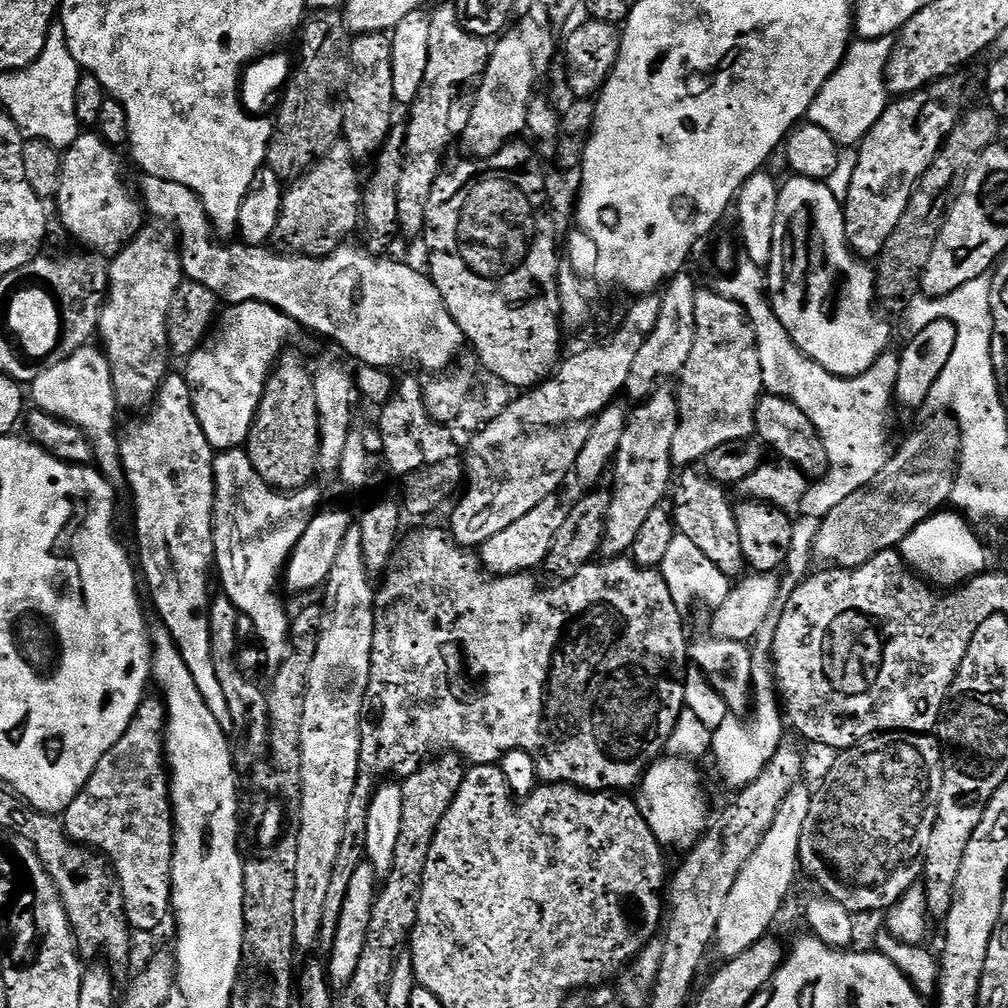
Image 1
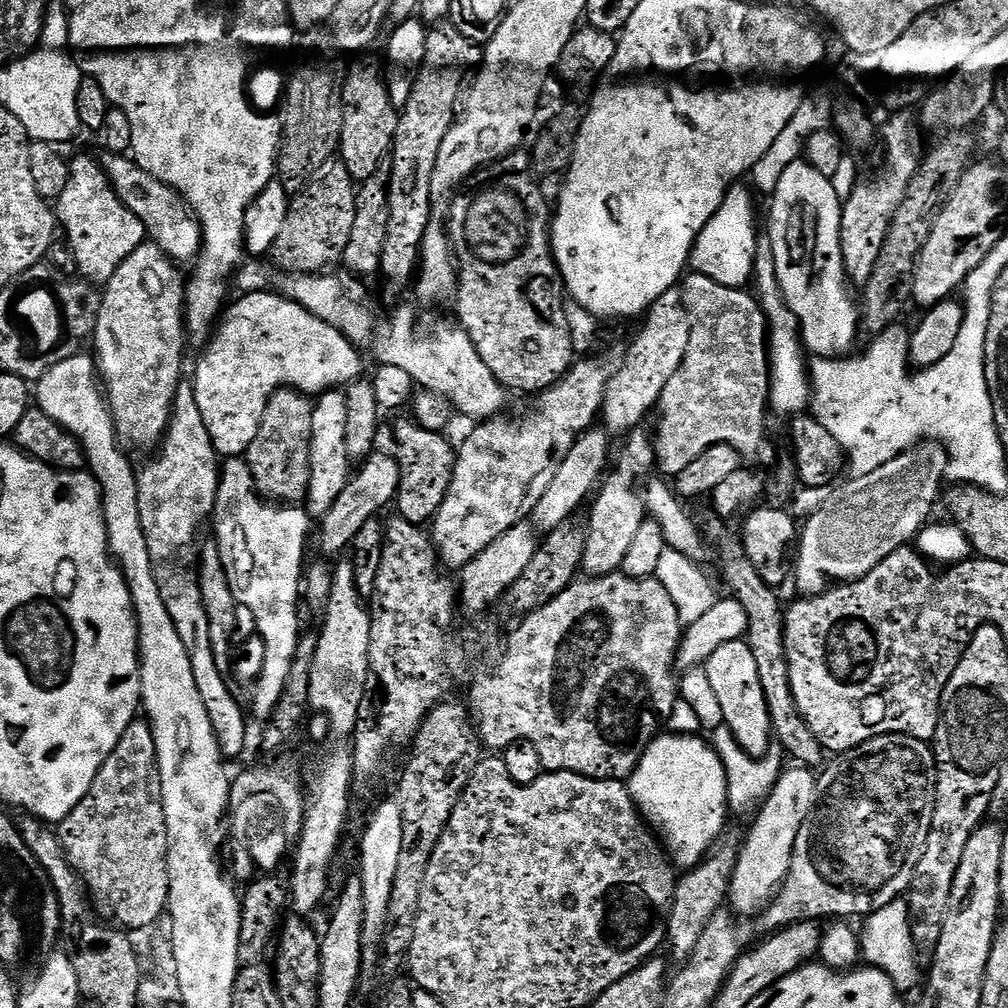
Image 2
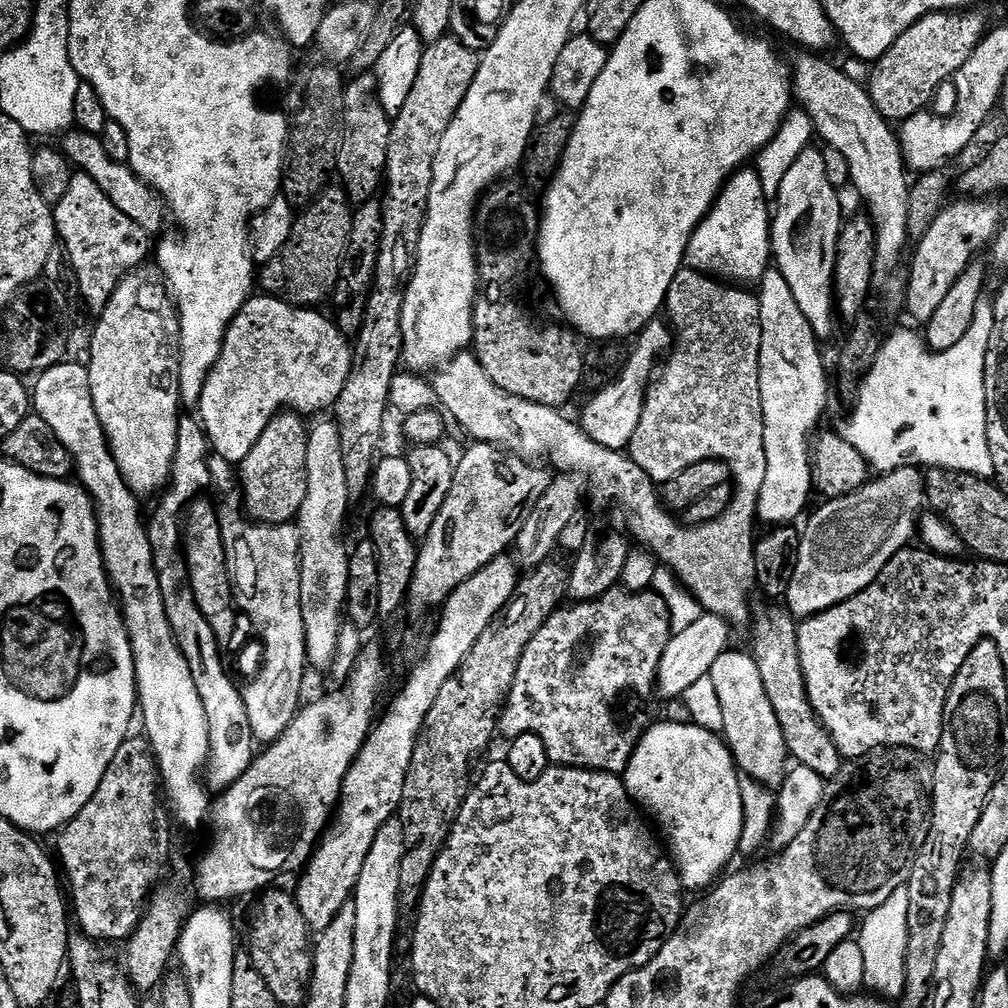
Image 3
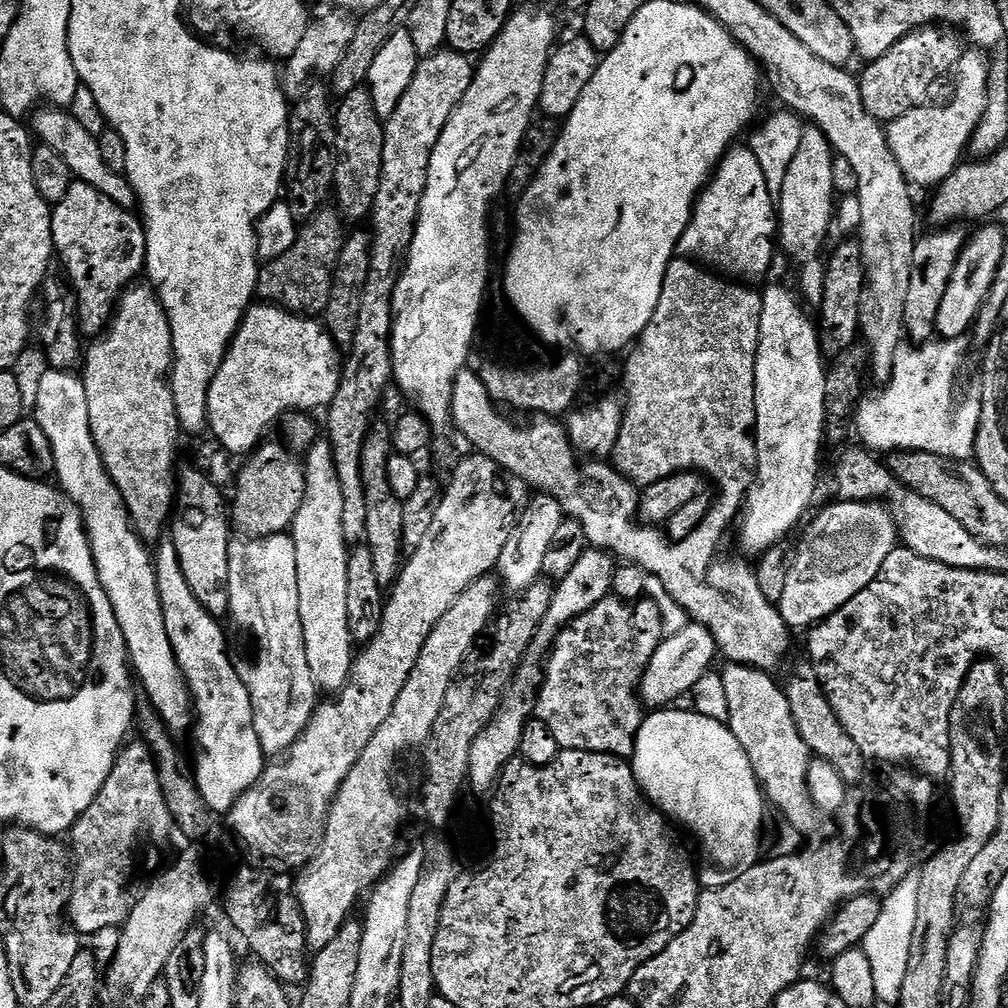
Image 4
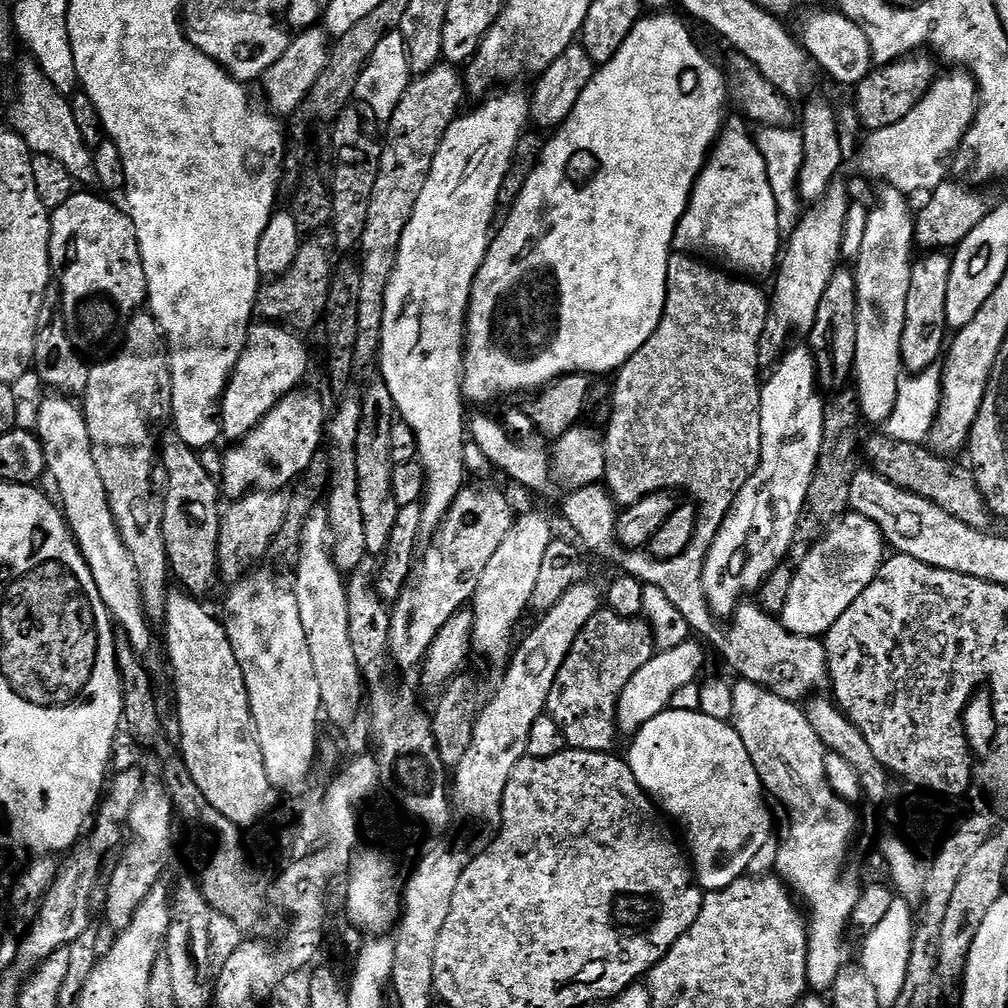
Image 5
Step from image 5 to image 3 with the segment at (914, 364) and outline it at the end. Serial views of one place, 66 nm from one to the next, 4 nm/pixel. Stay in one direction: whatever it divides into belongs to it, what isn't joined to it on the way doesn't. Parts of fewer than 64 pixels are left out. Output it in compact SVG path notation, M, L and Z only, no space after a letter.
M960 198L960 201L949 203L934 218L934 226L919 237L916 253L911 253L910 267L906 272L906 312L909 312L920 326L926 326L930 318L942 306L946 294L950 294L950 286L958 282L969 264L980 251L987 249L996 239L1001 224L1006 216L992 198Z

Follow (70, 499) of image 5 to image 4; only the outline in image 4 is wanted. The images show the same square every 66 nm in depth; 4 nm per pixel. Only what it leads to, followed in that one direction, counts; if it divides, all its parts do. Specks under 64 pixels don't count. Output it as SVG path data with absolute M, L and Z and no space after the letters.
M48 370L48 371L45 371L45 373L46 373L45 376L42 377L41 380L38 381L36 384L36 412L34 412L34 418L38 422L38 426L42 426L42 430L46 430L46 438L50 438L50 446L54 450L54 466L56 467L56 470L54 473L55 479L57 478L60 479L60 481L58 481L59 487L62 489L64 495L70 497L72 501L75 502L76 508L80 512L81 518L84 519L84 532L85 534L88 535L88 541L90 542L90 550L92 551L92 557L94 558L94 566L98 570L98 582L102 582L102 590L106 590L106 598L110 598L110 606L114 610L114 618L118 618L118 626L122 630L122 638L124 639L124 641L126 642L126 646L128 647L128 659L130 661L131 671L134 673L135 679L138 681L139 687L140 687L140 684L142 687L144 687L143 695L146 697L146 699L148 699L149 702L152 703L152 705L154 706L154 710L160 716L161 724L163 724L164 727L168 729L169 733L177 734L176 732L184 732L187 730L187 728L189 731L189 729L191 729L194 724L194 705L192 702L192 693L189 692L188 683L185 682L184 675L182 674L182 670L180 669L180 667L178 666L178 662L176 661L176 655L174 654L174 646L170 646L170 634L166 634L166 618L162 618L162 602L158 598L158 582L156 581L156 566L154 563L154 558L153 558L153 555L149 551L147 553L144 550L144 548L146 548L145 543L142 540L140 540L140 538L136 534L135 528L132 527L132 523L128 518L128 512L125 510L124 499L122 498L122 494L118 490L118 486L114 486L114 482L110 478L110 474L106 470L106 466L104 465L104 463L102 462L102 458L98 454L98 446L94 442L94 434L90 430L90 406L86 402L86 390L84 389L84 381L83 379L81 379L79 375L77 375L75 371L72 371L72 370Z

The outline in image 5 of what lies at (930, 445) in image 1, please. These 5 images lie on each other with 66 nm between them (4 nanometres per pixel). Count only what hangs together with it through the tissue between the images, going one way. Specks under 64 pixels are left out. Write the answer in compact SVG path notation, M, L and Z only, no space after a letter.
M851 510L845 511L827 525L828 533L809 550L804 556L804 561L800 565L795 565L792 581L790 582L790 594L786 597L786 606L778 614L780 623L786 626L788 632L793 632L799 636L823 637L850 610L850 606L874 582L876 572L886 559L886 541L880 527L870 518Z

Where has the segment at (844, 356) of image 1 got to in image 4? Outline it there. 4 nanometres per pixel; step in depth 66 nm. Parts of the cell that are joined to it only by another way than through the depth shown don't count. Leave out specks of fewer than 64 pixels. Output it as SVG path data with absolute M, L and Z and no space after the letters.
M815 126L805 127L802 142L798 142L798 154L786 170L782 190L778 197L778 244L794 263L800 264L800 288L798 292L812 306L819 305L824 285L825 261L819 260L820 247L828 236L828 228L834 224L834 160L832 143Z

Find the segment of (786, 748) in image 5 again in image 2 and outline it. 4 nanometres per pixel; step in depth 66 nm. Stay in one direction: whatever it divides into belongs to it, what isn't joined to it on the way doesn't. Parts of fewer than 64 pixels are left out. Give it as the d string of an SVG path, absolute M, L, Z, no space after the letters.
M737 642L718 646L718 650L714 650L714 654L710 654L710 658L702 666L702 676L714 689L714 694L718 697L718 706L722 706L723 725L732 732L738 746L752 757L764 757L774 744L774 733L770 710L766 706L766 694L762 694L762 682L758 679L758 662L754 662L754 654L748 643Z

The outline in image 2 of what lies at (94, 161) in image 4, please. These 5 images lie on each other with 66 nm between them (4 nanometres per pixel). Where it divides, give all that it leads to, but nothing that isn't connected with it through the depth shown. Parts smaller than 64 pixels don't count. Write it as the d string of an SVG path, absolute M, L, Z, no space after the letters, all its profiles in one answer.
M101 151L98 159L126 210L130 210L130 214L134 214L138 222L142 222L147 239L158 245L177 265L191 265L200 255L202 237L200 221L192 213L188 203L170 186L166 186L166 182L158 182L154 174L142 170L142 166L138 166L131 155L116 156L113 152Z

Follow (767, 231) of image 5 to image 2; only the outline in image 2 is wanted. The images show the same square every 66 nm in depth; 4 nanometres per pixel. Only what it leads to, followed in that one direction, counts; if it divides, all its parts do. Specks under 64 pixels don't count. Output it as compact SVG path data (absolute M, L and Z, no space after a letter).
M737 182L728 189L722 200L722 206L710 218L692 247L690 268L692 272L702 274L706 278L714 278L718 286L747 289L753 283L756 274L755 254L761 233L752 232L748 236L748 224L744 220L752 220L756 216L756 200L751 187L743 188Z

